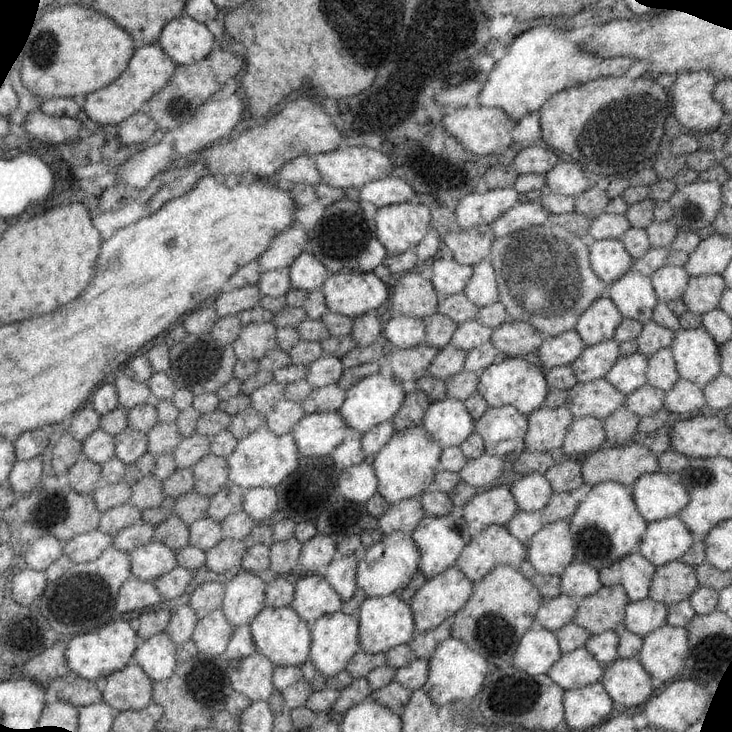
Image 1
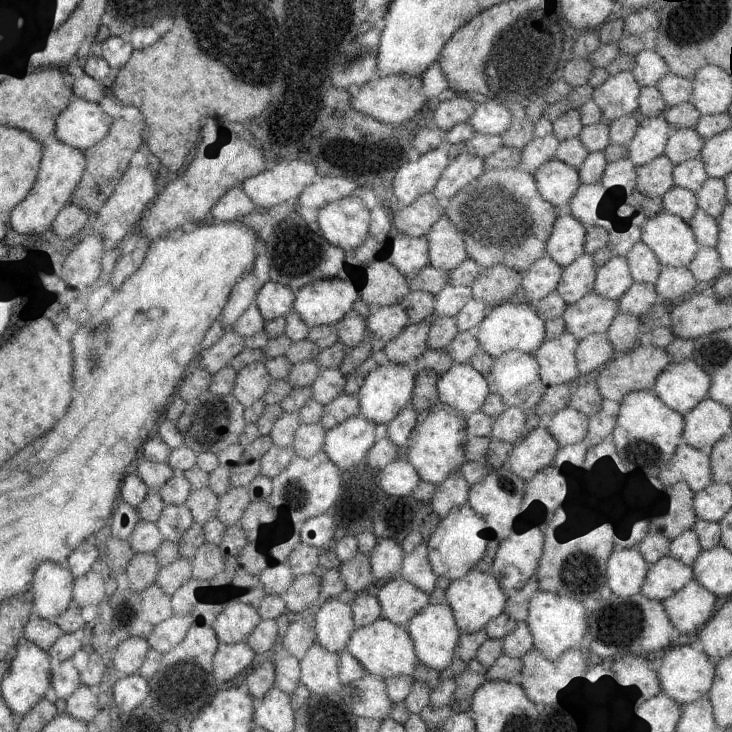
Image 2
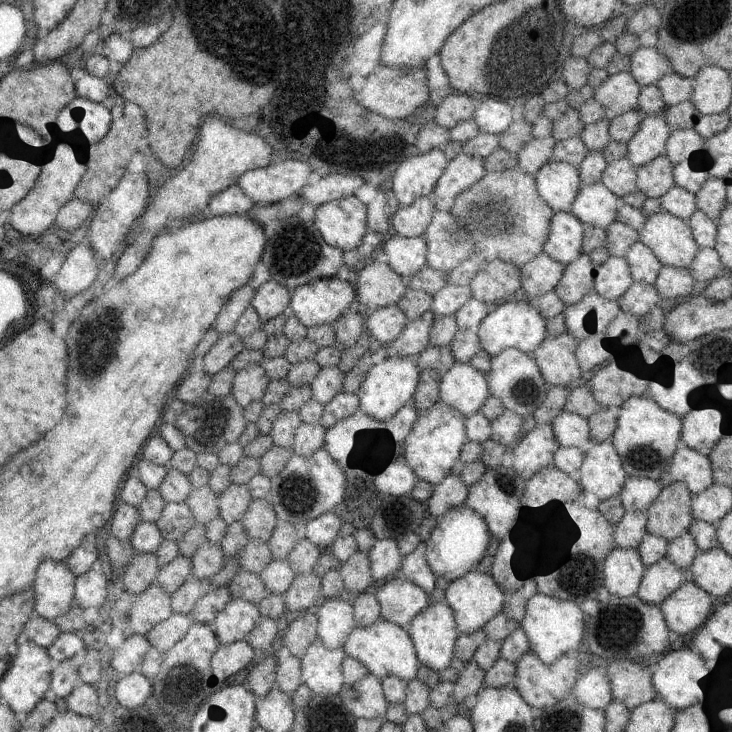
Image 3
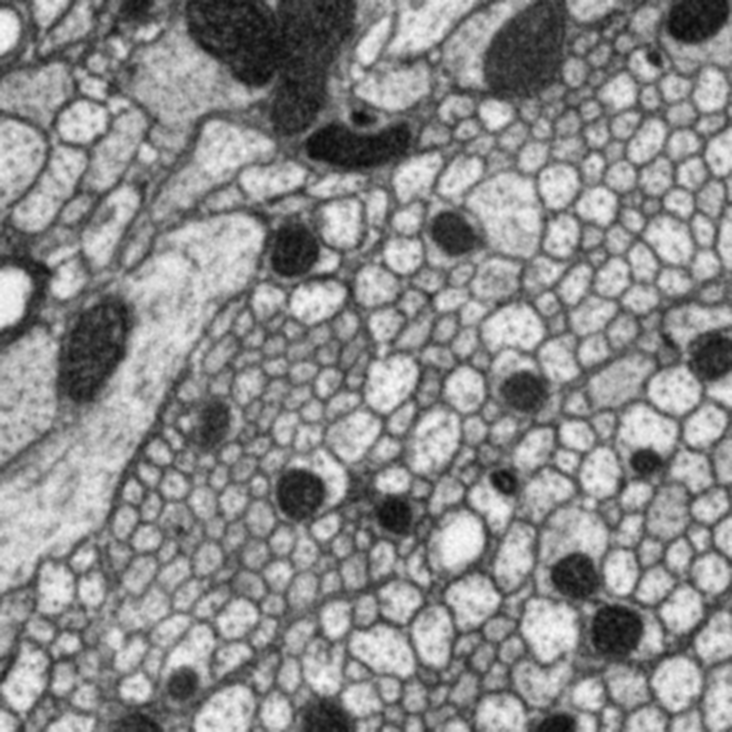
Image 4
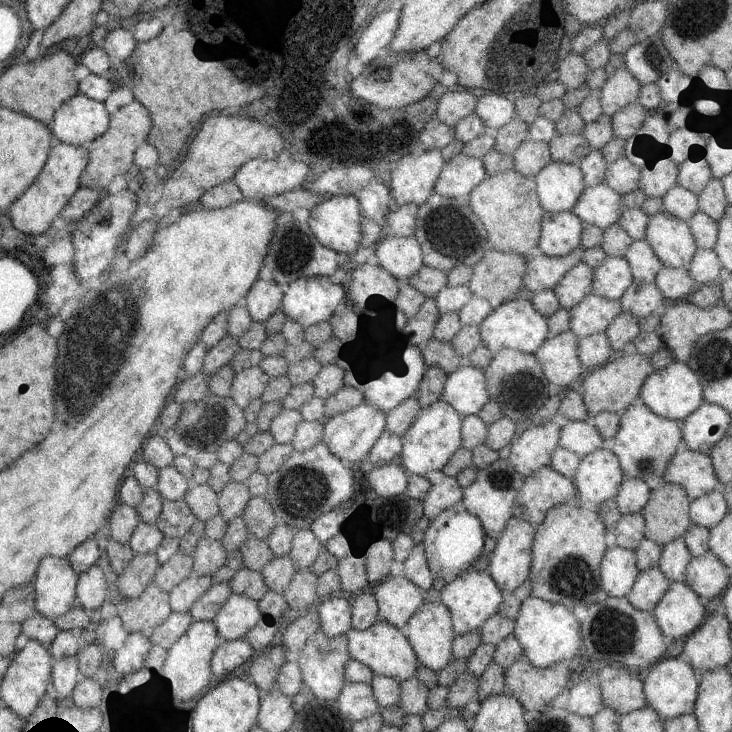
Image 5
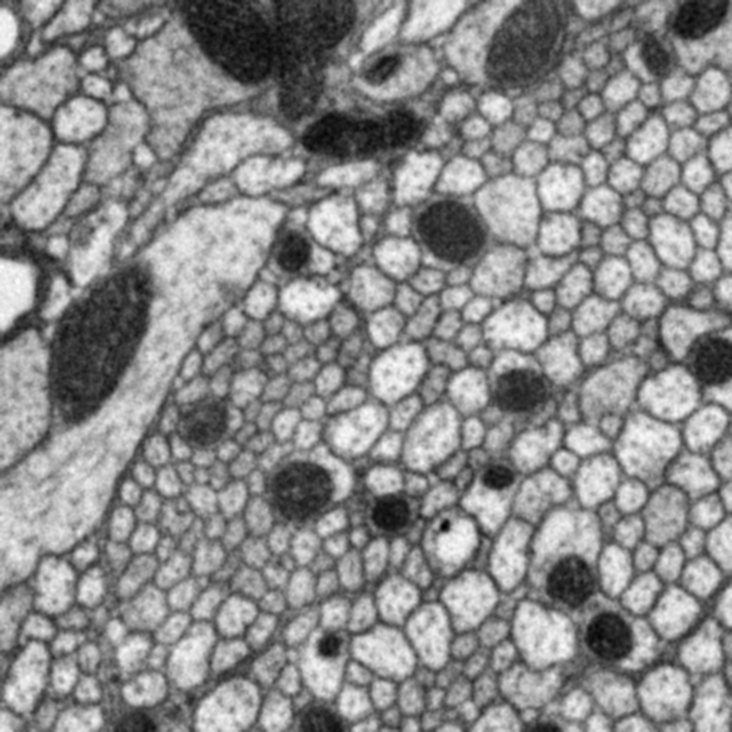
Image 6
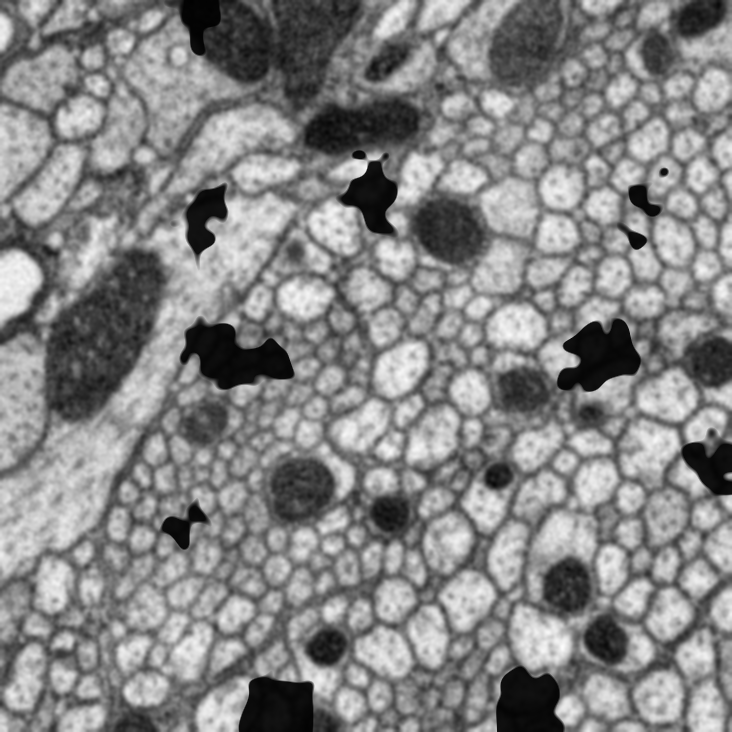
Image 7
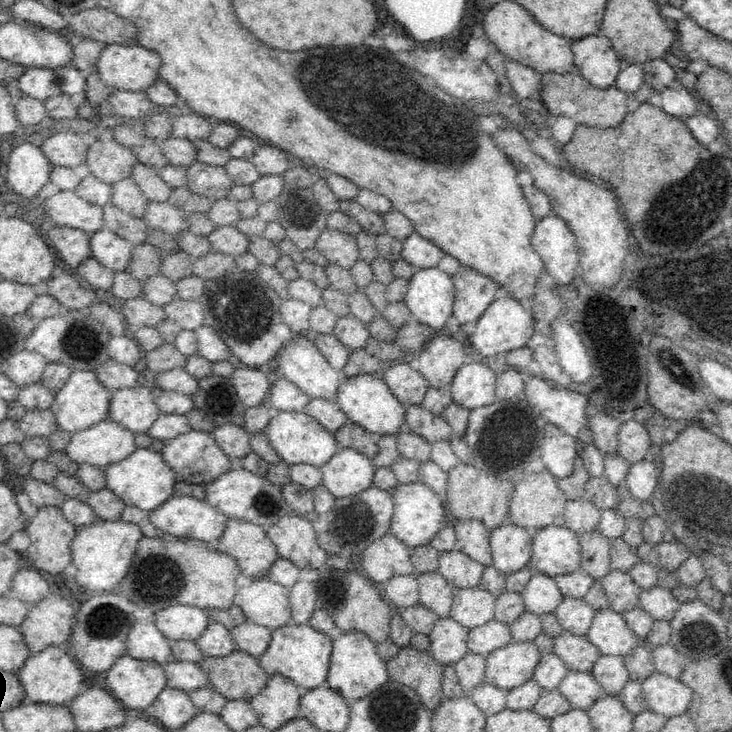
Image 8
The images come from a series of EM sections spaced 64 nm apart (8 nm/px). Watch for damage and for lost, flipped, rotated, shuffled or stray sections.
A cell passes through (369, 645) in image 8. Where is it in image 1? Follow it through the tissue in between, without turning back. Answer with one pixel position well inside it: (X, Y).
(657, 495)

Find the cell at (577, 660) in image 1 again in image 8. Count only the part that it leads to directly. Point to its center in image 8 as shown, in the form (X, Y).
(143, 640)

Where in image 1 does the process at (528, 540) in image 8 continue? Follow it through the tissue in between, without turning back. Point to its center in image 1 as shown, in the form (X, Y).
(599, 322)

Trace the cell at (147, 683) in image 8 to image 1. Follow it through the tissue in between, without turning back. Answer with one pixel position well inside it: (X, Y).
(589, 706)

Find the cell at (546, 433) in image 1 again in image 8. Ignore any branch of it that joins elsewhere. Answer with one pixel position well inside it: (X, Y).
(388, 556)

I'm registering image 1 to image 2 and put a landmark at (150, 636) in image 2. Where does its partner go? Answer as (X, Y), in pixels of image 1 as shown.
(68, 541)

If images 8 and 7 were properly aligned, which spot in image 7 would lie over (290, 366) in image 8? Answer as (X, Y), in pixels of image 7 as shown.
(361, 442)

